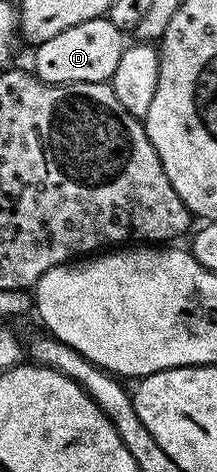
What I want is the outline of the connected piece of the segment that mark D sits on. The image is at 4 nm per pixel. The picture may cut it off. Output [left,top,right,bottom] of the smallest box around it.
[32,18,126,84]

